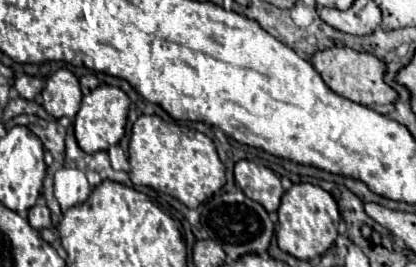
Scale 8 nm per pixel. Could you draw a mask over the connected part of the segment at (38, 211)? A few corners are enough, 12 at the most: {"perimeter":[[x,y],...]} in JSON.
{"perimeter":[[47,206],[29,210],[29,224],[35,230],[51,228]]}

